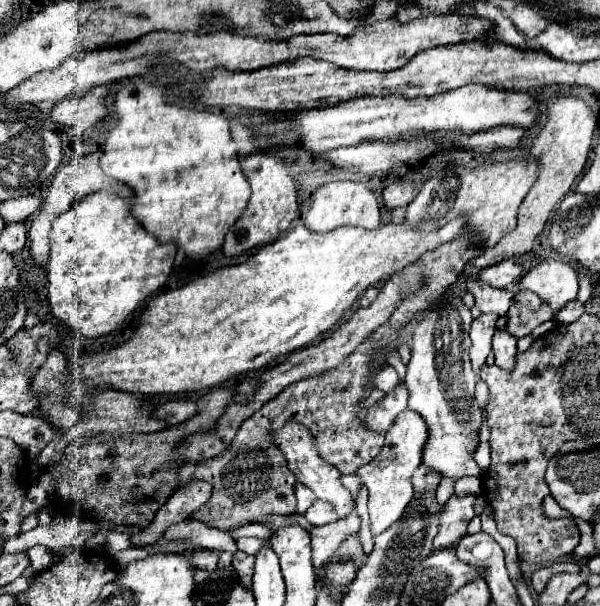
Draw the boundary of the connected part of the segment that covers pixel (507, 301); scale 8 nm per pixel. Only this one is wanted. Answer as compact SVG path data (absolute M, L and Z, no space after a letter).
M475 277L467 279L467 289L473 293L475 297L475 307L481 313L495 313L499 317L503 317L511 305L513 293L509 289L497 289L491 285L485 285L481 281L477 281Z

